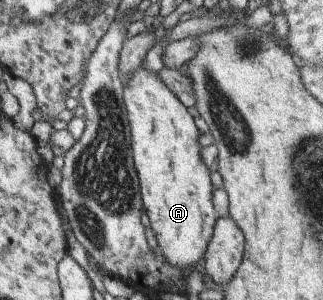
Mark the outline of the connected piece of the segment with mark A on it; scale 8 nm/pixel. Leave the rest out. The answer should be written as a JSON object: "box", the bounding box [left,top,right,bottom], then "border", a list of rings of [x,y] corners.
{"box":[122,66,217,274],"border":[[[142,66],[130,76],[127,86],[122,86],[122,99],[130,128],[132,161],[138,178],[142,209],[166,263],[186,274],[194,268],[200,268],[217,218],[211,205],[211,193],[214,189],[209,183],[209,171],[199,158],[201,147],[198,145],[198,136],[201,133],[195,128],[189,112],[165,88],[156,73],[150,73]]]}

